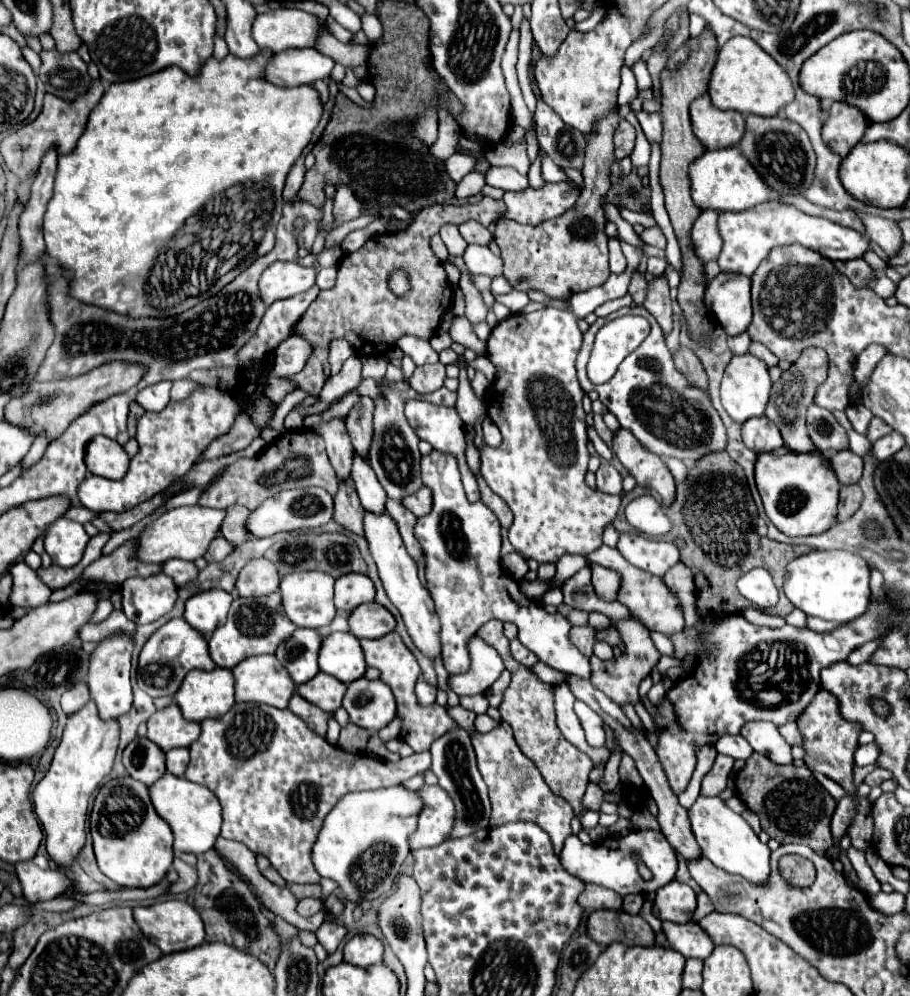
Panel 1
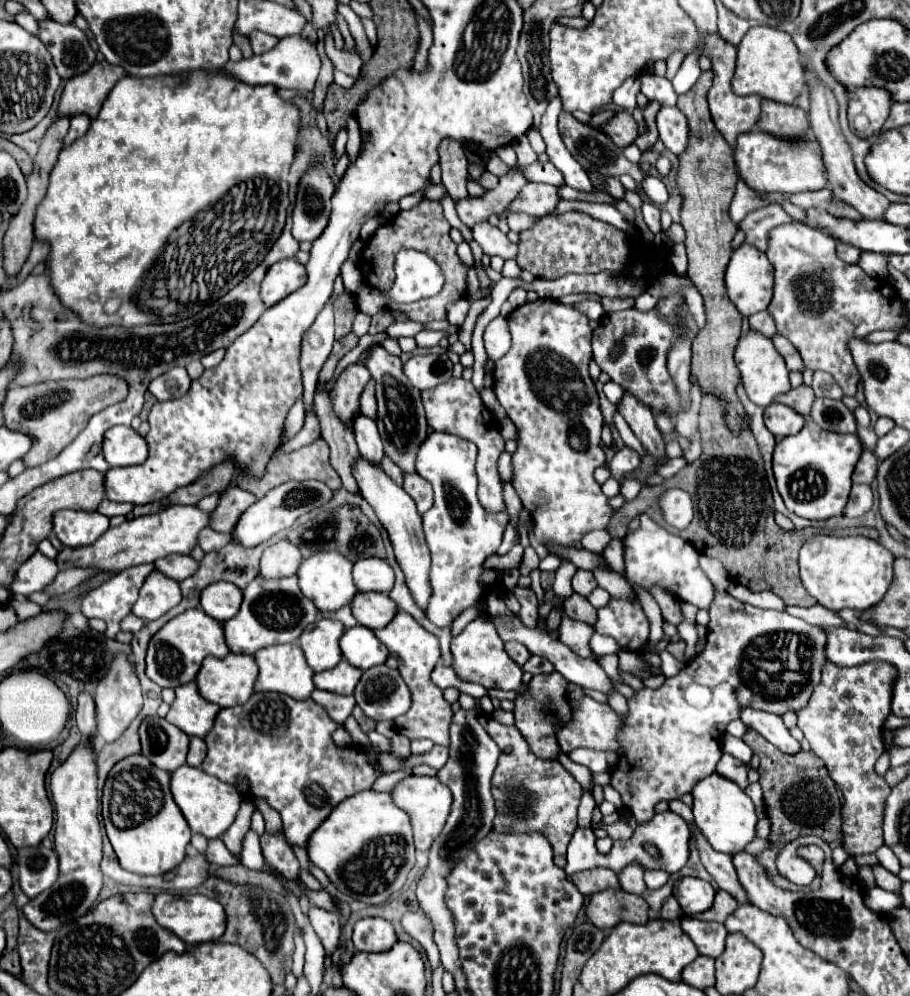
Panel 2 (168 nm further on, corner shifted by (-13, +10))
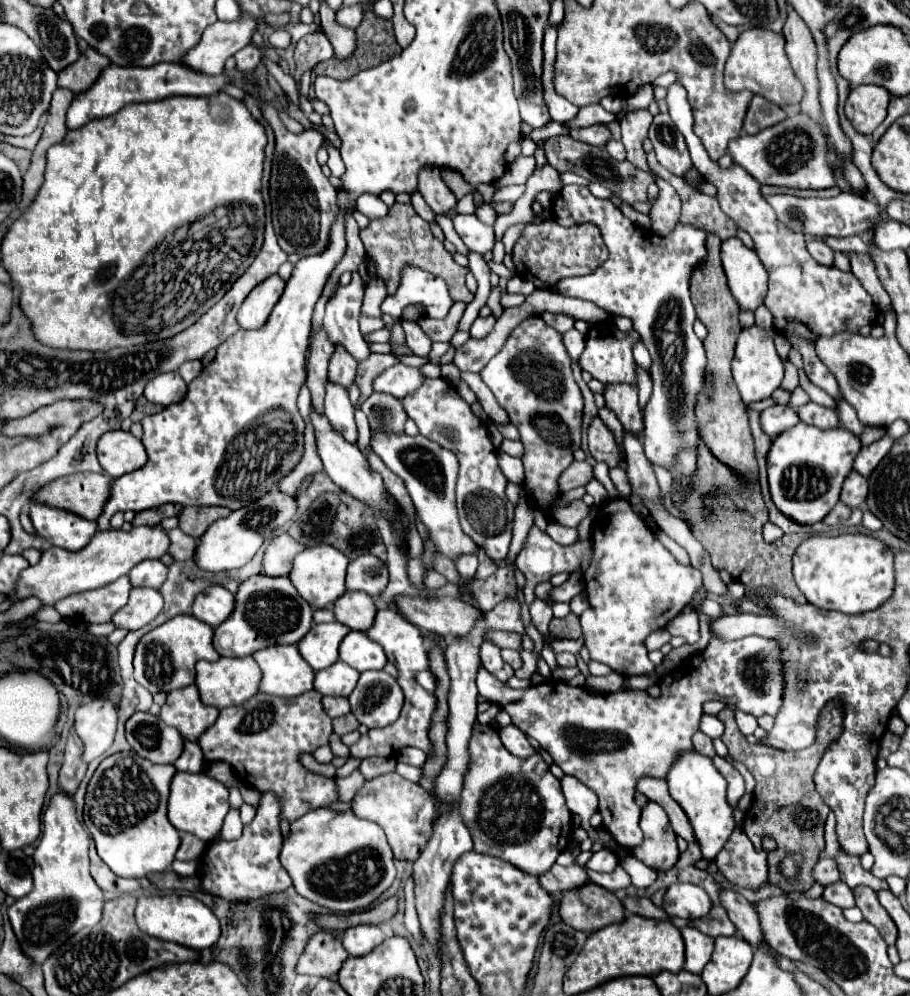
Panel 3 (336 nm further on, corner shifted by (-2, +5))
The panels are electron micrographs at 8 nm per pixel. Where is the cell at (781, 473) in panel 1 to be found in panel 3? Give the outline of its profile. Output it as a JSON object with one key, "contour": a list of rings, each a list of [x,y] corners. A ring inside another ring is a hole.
{"contour":[[[799,422],[795,428],[789,428],[781,436],[777,436],[771,444],[771,450],[767,454],[767,472],[769,472],[769,490],[775,506],[793,522],[797,524],[815,524],[821,522],[829,510],[837,504],[843,480],[853,468],[853,460],[861,448],[859,438],[849,432],[847,428],[833,428],[833,430],[819,430],[815,426],[807,426]]]}

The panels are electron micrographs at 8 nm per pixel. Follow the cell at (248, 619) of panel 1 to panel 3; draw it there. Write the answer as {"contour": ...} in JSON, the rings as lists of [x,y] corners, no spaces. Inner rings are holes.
{"contour":[[[253,576],[239,586],[235,594],[235,610],[231,616],[215,628],[213,646],[221,656],[227,658],[241,658],[251,656],[253,652],[277,646],[277,644],[297,644],[303,632],[309,632],[313,624],[313,610],[311,606],[299,596],[295,586],[289,578],[269,578],[269,576]]]}

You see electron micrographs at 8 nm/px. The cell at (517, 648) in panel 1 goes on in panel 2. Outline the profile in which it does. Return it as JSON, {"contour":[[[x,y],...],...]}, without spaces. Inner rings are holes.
{"contour":[[[508,641],[504,647],[506,647],[506,653],[510,655],[510,659],[514,659],[514,663],[518,663],[520,667],[530,659],[530,651],[522,643]]]}

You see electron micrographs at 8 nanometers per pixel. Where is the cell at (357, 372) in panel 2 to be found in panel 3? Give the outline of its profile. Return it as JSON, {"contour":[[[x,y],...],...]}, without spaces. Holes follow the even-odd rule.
{"contour":[[[335,348],[335,354],[329,362],[329,378],[333,384],[341,384],[343,388],[349,388],[357,374],[357,362],[345,348]]]}

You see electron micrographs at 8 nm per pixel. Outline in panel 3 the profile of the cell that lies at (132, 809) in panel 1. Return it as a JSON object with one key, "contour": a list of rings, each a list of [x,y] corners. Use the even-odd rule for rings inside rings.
{"contour":[[[119,752],[105,758],[99,768],[95,770],[85,796],[83,808],[83,822],[89,828],[99,858],[123,878],[143,878],[153,872],[163,872],[175,860],[175,852],[179,848],[179,832],[171,826],[167,818],[167,798],[169,798],[169,784],[175,774],[171,764],[151,764],[133,752]]]}

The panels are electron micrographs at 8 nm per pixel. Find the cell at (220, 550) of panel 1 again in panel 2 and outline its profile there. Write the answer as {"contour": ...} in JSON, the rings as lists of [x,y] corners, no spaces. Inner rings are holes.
{"contour":[[[206,527],[206,531],[202,531],[202,535],[198,535],[198,545],[202,547],[204,553],[208,553],[208,551],[212,551],[212,549],[216,551],[216,549],[228,545],[230,541],[232,541],[230,535],[226,535],[226,533],[216,533],[216,531],[212,531],[210,527]]]}

